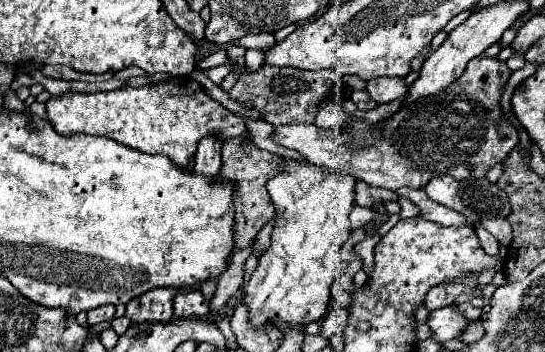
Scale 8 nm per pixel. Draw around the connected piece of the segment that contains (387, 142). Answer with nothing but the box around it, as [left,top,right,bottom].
[273,56,519,190]

